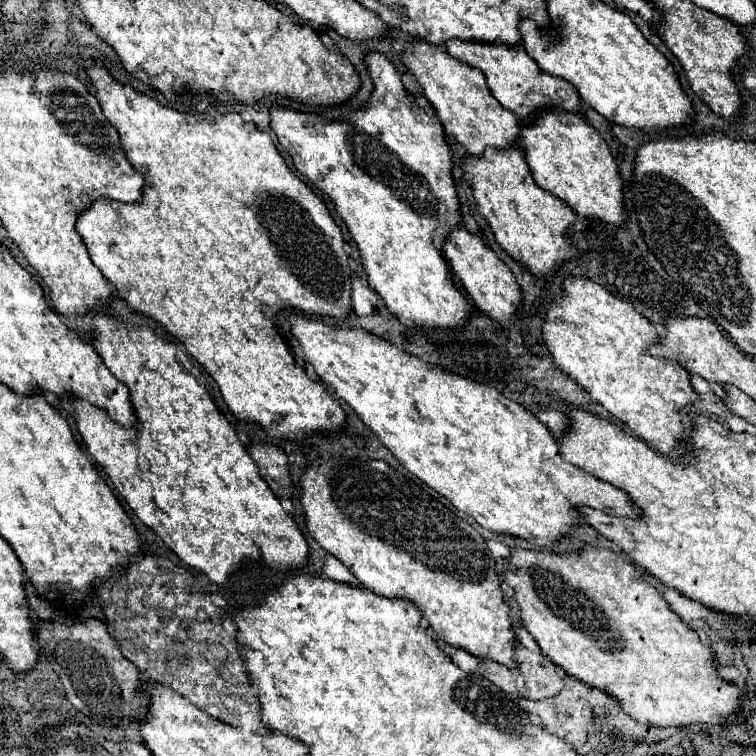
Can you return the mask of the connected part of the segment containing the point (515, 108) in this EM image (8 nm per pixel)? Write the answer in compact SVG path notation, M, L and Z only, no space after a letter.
M447 41L447 53L469 67L477 67L489 85L489 91L503 103L509 111L513 111L521 121L529 121L533 113L543 109L555 111L569 111L581 113L581 97L577 89L559 77L545 73L525 51L523 47L507 47L507 45L491 45L491 43L477 43L477 41Z

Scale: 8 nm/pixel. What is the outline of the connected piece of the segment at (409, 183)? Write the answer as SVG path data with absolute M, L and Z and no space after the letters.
M399 85L395 89L377 87L365 109L353 113L347 121L327 123L323 115L317 113L273 107L271 129L285 151L293 157L295 169L335 203L337 213L347 223L353 241L361 251L369 285L381 295L389 311L409 329L463 329L467 325L465 317L469 317L475 307L473 301L455 287L451 267L441 255L443 241L449 237L449 231L461 227L461 205L451 169L453 147L445 139L441 121L427 115L405 87L401 89Z

